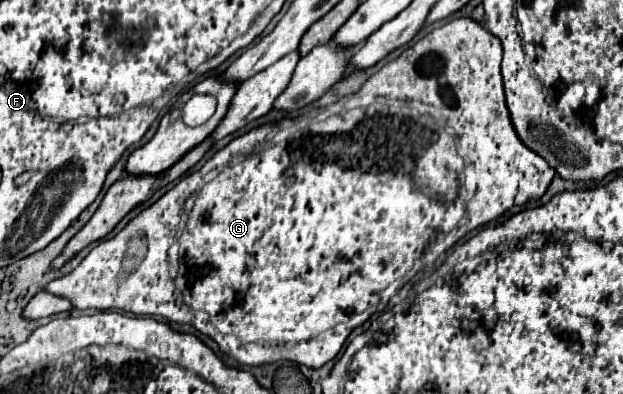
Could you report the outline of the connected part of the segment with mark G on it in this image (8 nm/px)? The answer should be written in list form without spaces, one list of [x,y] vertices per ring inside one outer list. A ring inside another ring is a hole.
[[[456,18],[456,20],[452,20],[452,22],[448,22],[448,24],[444,24],[444,26],[442,26],[442,28],[436,28],[436,30],[432,30],[432,32],[430,32],[430,34],[426,34],[426,36],[424,36],[424,38],[422,38],[422,40],[418,40],[418,42],[416,42],[416,44],[414,44],[414,46],[410,46],[410,48],[408,48],[408,50],[404,50],[404,52],[402,52],[402,54],[400,54],[400,56],[398,56],[398,58],[396,58],[396,60],[392,60],[392,62],[388,62],[388,64],[386,64],[386,66],[384,66],[384,68],[382,68],[382,70],[380,70],[380,72],[378,72],[378,74],[374,74],[374,76],[372,76],[372,78],[370,78],[370,80],[368,80],[368,84],[366,84],[366,86],[364,86],[364,88],[362,88],[362,90],[360,90],[360,94],[356,94],[356,96],[350,96],[350,98],[344,98],[344,102],[346,102],[346,104],[344,104],[344,112],[342,112],[342,110],[338,110],[338,112],[336,112],[336,110],[320,110],[320,112],[316,112],[316,114],[306,114],[306,116],[302,116],[302,118],[296,118],[296,120],[284,120],[284,122],[282,122],[282,124],[280,124],[280,126],[260,126],[260,127],[257,127],[257,128],[255,128],[255,129],[253,129],[253,130],[251,130],[251,131],[249,131],[249,132],[248,132],[248,133],[246,133],[246,134],[244,134],[244,135],[242,135],[242,136],[240,136],[240,137],[237,137],[237,138],[235,138],[235,139],[234,139],[234,140],[232,140],[232,141],[231,141],[231,142],[230,142],[230,143],[229,143],[229,144],[228,144],[228,145],[226,145],[226,146],[225,146],[225,147],[224,147],[224,148],[222,148],[222,149],[221,149],[221,150],[219,150],[219,151],[218,151],[218,152],[216,152],[216,153],[215,153],[215,154],[214,154],[214,155],[213,155],[213,156],[212,156],[212,157],[211,157],[211,158],[210,158],[210,159],[209,159],[209,160],[208,160],[208,161],[207,161],[207,162],[206,162],[206,163],[205,163],[205,164],[204,164],[204,166],[203,166],[203,167],[202,167],[202,168],[201,168],[201,169],[200,169],[200,170],[198,170],[198,171],[196,171],[196,172],[194,172],[194,173],[191,173],[191,174],[190,174],[190,175],[188,175],[188,176],[185,176],[185,177],[183,177],[183,178],[182,178],[182,179],[181,179],[181,180],[180,180],[180,181],[179,181],[179,183],[178,183],[178,184],[177,184],[177,185],[175,185],[175,186],[174,186],[174,188],[172,188],[172,190],[168,190],[168,192],[166,192],[166,194],[164,194],[164,196],[162,196],[162,198],[160,198],[160,200],[158,200],[158,202],[154,202],[154,204],[152,204],[152,206],[150,206],[150,208],[148,208],[148,210],[144,210],[144,212],[142,212],[142,214],[138,214],[138,216],[136,216],[136,218],[134,218],[134,220],[132,220],[132,222],[128,222],[128,226],[126,226],[126,228],[124,228],[124,230],[122,230],[122,232],[118,232],[118,234],[116,234],[116,236],[114,236],[114,238],[112,238],[112,240],[106,240],[106,242],[100,242],[100,244],[98,244],[98,246],[96,246],[96,248],[92,248],[92,250],[90,250],[90,254],[88,254],[88,256],[86,256],[86,258],[84,258],[84,260],[82,260],[82,264],[80,264],[80,266],[78,266],[78,268],[76,268],[76,270],[74,270],[74,272],[72,272],[72,274],[68,274],[68,276],[64,276],[64,278],[58,278],[58,280],[52,280],[52,282],[50,282],[50,284],[48,284],[48,286],[46,286],[46,290],[48,290],[48,292],[50,292],[50,294],[56,294],[56,296],[64,296],[64,298],[68,298],[68,300],[70,300],[70,302],[72,302],[72,304],[74,304],[74,308],[80,308],[80,310],[84,310],[84,308],[96,308],[96,310],[110,310],[110,308],[118,308],[118,310],[124,310],[124,312],[130,312],[130,314],[136,314],[136,316],[164,316],[164,318],[168,318],[168,320],[172,320],[172,322],[184,322],[184,324],[192,324],[192,326],[194,326],[194,328],[195,328],[195,329],[196,329],[196,331],[198,331],[198,332],[200,332],[200,333],[201,333],[201,334],[204,334],[204,335],[207,335],[207,336],[210,336],[210,338],[212,338],[212,339],[213,339],[213,340],[214,340],[214,341],[216,341],[216,342],[217,342],[217,344],[218,344],[218,346],[220,346],[220,348],[222,348],[222,352],[224,352],[224,354],[228,354],[228,356],[232,356],[232,358],[236,358],[236,360],[238,360],[238,362],[240,362],[240,364],[248,364],[248,366],[260,366],[260,364],[268,364],[268,362],[278,362],[278,360],[290,360],[290,362],[298,362],[298,364],[304,364],[304,366],[310,366],[310,368],[320,368],[320,366],[324,366],[324,364],[326,364],[326,362],[330,362],[330,360],[334,360],[334,356],[336,356],[336,354],[338,354],[338,352],[340,352],[340,348],[342,348],[342,344],[344,344],[344,340],[346,340],[346,338],[348,338],[348,334],[351,334],[351,332],[352,332],[352,331],[353,331],[353,330],[354,330],[354,328],[357,328],[357,327],[360,327],[360,326],[362,326],[362,325],[363,325],[363,323],[364,323],[364,322],[366,322],[366,321],[367,321],[367,320],[368,320],[368,319],[369,319],[369,318],[370,318],[370,317],[371,317],[371,316],[372,316],[372,315],[373,315],[373,314],[374,314],[374,313],[376,313],[376,312],[374,312],[374,310],[378,310],[378,308],[376,308],[376,306],[374,306],[374,304],[376,304],[376,302],[378,302],[378,298],[380,298],[380,292],[382,292],[382,290],[384,290],[384,288],[386,288],[386,286],[388,286],[388,284],[390,284],[390,282],[394,282],[394,280],[396,280],[396,278],[402,278],[402,280],[404,280],[404,282],[402,282],[402,286],[403,286],[403,285],[404,285],[404,284],[405,284],[405,283],[406,283],[406,282],[408,282],[408,281],[409,281],[409,280],[411,280],[411,279],[412,279],[412,276],[414,276],[414,274],[418,274],[418,273],[421,273],[421,272],[423,272],[423,271],[424,271],[424,270],[425,270],[425,268],[427,268],[427,267],[431,267],[431,266],[432,266],[432,262],[434,262],[434,260],[437,260],[437,259],[439,259],[439,257],[440,257],[440,256],[442,256],[442,254],[444,254],[444,253],[446,253],[446,252],[447,252],[447,251],[448,251],[448,250],[449,250],[449,249],[450,249],[450,248],[452,248],[452,246],[454,246],[454,244],[456,244],[456,242],[458,242],[458,240],[460,240],[460,238],[462,238],[462,236],[464,236],[464,234],[466,234],[466,232],[470,232],[470,230],[474,230],[474,228],[478,228],[478,226],[482,226],[482,224],[486,224],[486,222],[490,222],[490,220],[496,220],[496,218],[498,218],[498,216],[500,216],[500,214],[504,214],[504,212],[506,212],[506,210],[508,210],[508,208],[512,208],[512,206],[520,206],[520,204],[524,204],[524,202],[528,202],[528,200],[536,200],[536,198],[540,198],[540,196],[542,196],[542,194],[544,194],[544,192],[546,192],[546,188],[548,188],[548,184],[550,184],[550,180],[552,180],[552,178],[554,178],[554,176],[556,176],[556,172],[554,172],[554,170],[552,170],[552,168],[550,168],[550,166],[548,166],[548,164],[546,164],[546,162],[544,162],[544,160],[542,160],[542,158],[540,158],[540,156],[538,156],[538,154],[534,154],[534,152],[532,152],[532,150],[530,150],[530,148],[526,148],[526,146],[524,146],[524,144],[522,144],[522,142],[520,142],[520,140],[518,140],[518,136],[516,136],[516,134],[514,134],[514,128],[512,128],[512,126],[510,126],[510,116],[508,116],[508,110],[506,110],[506,102],[504,102],[504,88],[502,88],[502,76],[500,76],[500,60],[502,60],[502,46],[500,46],[500,42],[498,42],[498,40],[496,40],[496,38],[494,38],[494,36],[492,36],[492,34],[490,34],[490,32],[488,32],[488,30],[486,30],[486,28],[484,28],[484,26],[480,26],[480,24],[478,24],[478,22],[474,22],[474,20],[470,20],[470,18]],[[364,109],[366,109],[366,110],[368,110],[368,109],[369,109],[369,110],[370,110],[370,109],[371,109],[371,110],[374,110],[374,111],[375,111],[375,114],[374,114],[374,118],[372,118],[372,120],[368,120],[368,122],[364,122],[364,126],[358,126],[358,124],[356,124],[356,120],[354,120],[354,118],[360,118],[360,112],[362,112],[362,110],[364,110]],[[282,128],[284,128],[284,130],[286,130],[286,132],[284,132],[284,136],[280,136],[280,138],[274,138],[274,140],[270,140],[270,138],[272,138],[272,136],[274,136],[274,134],[276,134],[276,132],[278,132],[278,130],[282,130]],[[258,142],[266,142],[266,146],[264,146],[264,150],[262,150],[262,152],[260,152],[260,154],[258,154],[258,156],[248,156],[248,158],[246,158],[246,160],[244,160],[244,162],[242,162],[242,164],[238,164],[238,166],[234,166],[234,168],[230,168],[230,166],[228,166],[228,165],[229,165],[229,164],[230,164],[230,163],[231,163],[231,162],[232,162],[232,160],[233,160],[233,155],[236,155],[236,154],[237,154],[237,155],[240,155],[240,154],[241,154],[241,155],[242,155],[242,156],[246,156],[246,155],[248,155],[248,154],[250,154],[250,153],[258,153],[258,152],[259,152],[259,151],[260,151],[260,150],[258,150]],[[212,170],[217,170],[217,172],[218,172],[218,173],[219,173],[219,172],[221,172],[221,171],[222,171],[222,174],[216,174],[216,176],[214,176],[214,180],[212,180],[212,182],[208,182],[208,184],[204,184],[204,183],[205,183],[205,178],[204,178],[204,177],[205,177],[205,176],[206,176],[206,174],[208,174],[208,172],[210,172],[210,171],[212,171]],[[466,189],[472,189],[472,193],[473,193],[473,195],[472,195],[472,198],[471,198],[471,199],[470,199],[470,202],[468,202],[468,206],[466,206],[466,216],[464,216],[464,200],[462,200],[462,198],[464,198],[464,194],[466,194]],[[200,190],[202,190],[202,194],[200,194],[200,198],[198,198],[198,200],[196,200],[196,206],[194,206],[194,208],[192,208],[192,210],[190,210],[190,220],[188,220],[188,224],[186,224],[186,230],[184,230],[184,234],[182,234],[182,238],[180,238],[180,252],[182,252],[182,258],[180,258],[180,260],[182,260],[182,264],[180,264],[180,266],[184,266],[184,268],[180,268],[180,270],[178,270],[178,276],[176,276],[176,286],[174,286],[174,278],[172,278],[172,276],[170,276],[170,266],[168,266],[168,248],[170,248],[170,246],[172,246],[172,242],[174,242],[174,234],[176,234],[176,230],[178,230],[178,222],[180,222],[180,216],[182,216],[182,212],[184,212],[184,210],[186,210],[186,208],[190,208],[190,206],[192,206],[192,202],[194,202],[194,196],[196,196],[196,194],[198,194],[198,192],[200,192]],[[462,216],[464,216],[464,218],[466,218],[466,222],[464,222],[464,224],[462,224],[462,226],[460,226],[460,228],[456,228],[456,226],[458,226],[458,222],[460,222],[460,220],[462,220]],[[452,228],[456,228],[456,230],[454,230],[454,234],[452,234],[452,236],[448,236],[448,238],[444,238],[444,240],[442,240],[442,241],[440,241],[440,240],[438,240],[438,239],[437,239],[437,240],[435,240],[435,241],[433,241],[433,242],[431,242],[431,243],[430,243],[430,240],[432,240],[432,238],[438,238],[438,236],[444,236],[444,234],[446,234],[446,232],[450,232],[450,230],[452,230]],[[178,288],[180,288],[180,290],[182,290],[182,292],[184,292],[184,298],[186,298],[186,302],[178,302]]]

